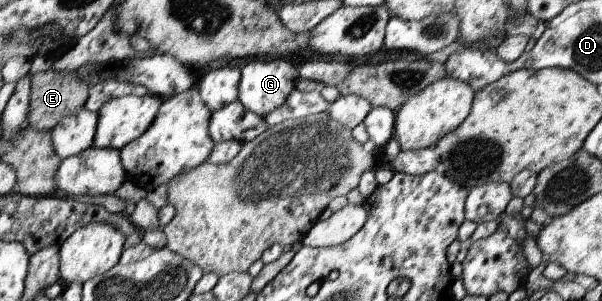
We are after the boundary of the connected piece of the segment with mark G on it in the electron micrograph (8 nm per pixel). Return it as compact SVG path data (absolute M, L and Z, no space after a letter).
M262 58L247 59L241 66L240 84L238 84L238 100L242 106L257 114L266 116L274 108L282 106L292 94L298 79L298 69L294 68L288 60L284 58L272 58L272 60L262 60Z

